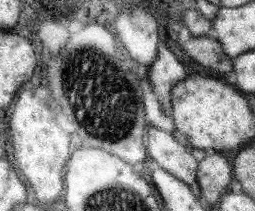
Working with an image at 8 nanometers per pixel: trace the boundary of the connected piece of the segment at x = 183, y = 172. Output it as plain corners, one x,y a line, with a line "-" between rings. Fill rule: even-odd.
149,126
149,157
152,165
163,168
177,179
183,180
193,191
199,195
199,187
191,185
195,183
195,167
199,165
191,157
189,151
185,151
183,145
177,145
175,139
171,139
172,133
161,131
159,128

